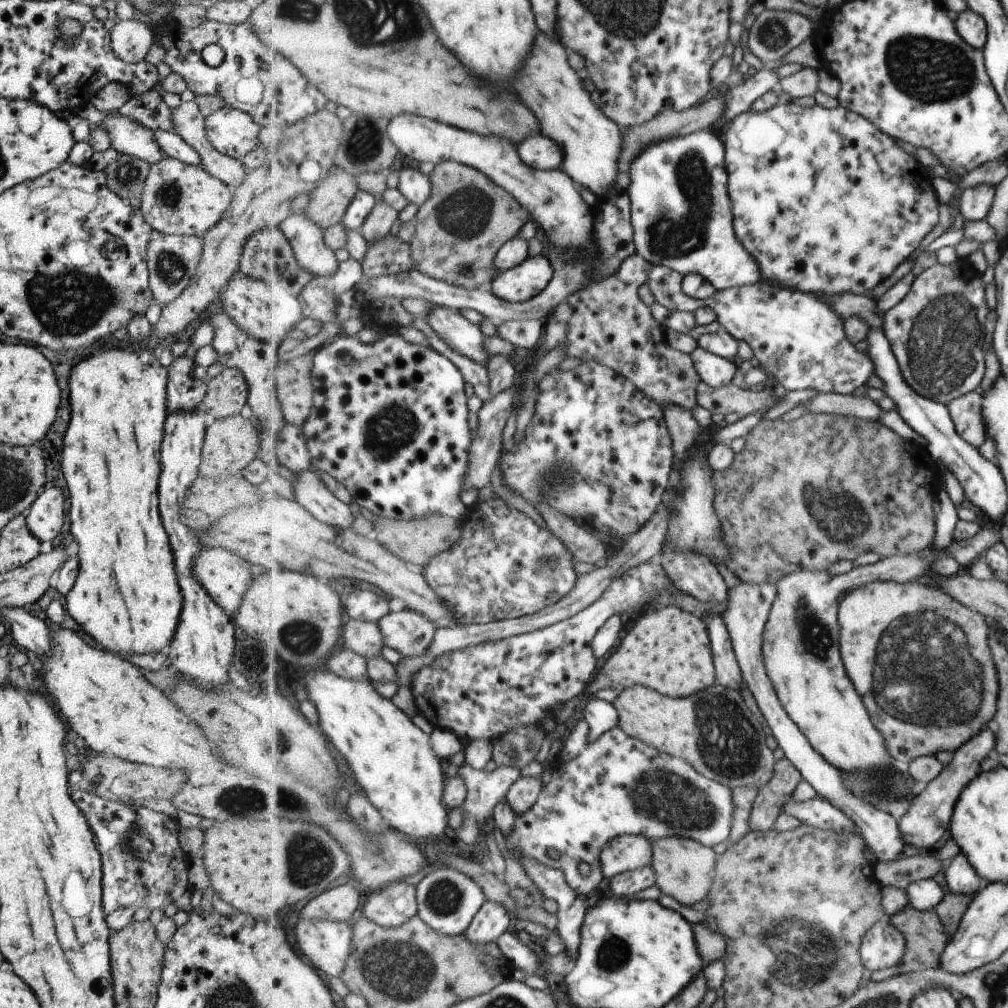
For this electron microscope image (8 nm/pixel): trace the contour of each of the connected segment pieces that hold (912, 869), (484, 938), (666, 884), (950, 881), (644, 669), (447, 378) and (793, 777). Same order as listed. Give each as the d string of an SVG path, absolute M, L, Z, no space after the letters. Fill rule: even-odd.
M932 851L912 857L903 857L898 861L875 864L875 873L884 887L906 889L910 884L921 879L931 879L933 873L940 869L940 860L935 859Z
M485 901L465 932L472 942L490 947L509 928L512 915L501 905Z
M670 836L653 841L654 861L652 866L657 874L657 887L663 894L671 896L680 904L693 906L707 898L714 884L718 854L712 847L682 836Z
M957 853L943 870L945 884L955 894L975 894L983 882L980 876L971 868L965 856Z
M665 606L656 608L652 613L647 613L639 618L632 629L623 635L622 643L602 666L595 682L588 688L588 696L595 696L596 692L603 688L610 688L620 695L624 690L635 685L643 685L658 690L661 694L673 698L687 698L691 694L697 694L709 686L713 686L716 680L716 666L713 666L714 651L711 648L710 631L708 624L701 618L691 614L678 606Z
M397 333L388 334L372 343L364 344L353 335L340 334L333 342L326 342L314 351L314 386L315 404L311 416L303 426L303 432L312 458L312 465L317 472L330 474L343 486L348 488L355 502L360 507L365 507L380 517L391 519L426 519L431 515L445 515L461 519L467 512L461 492L466 490L465 480L469 474L470 446L473 444L473 432L469 426L469 406L467 406L467 394L465 394L466 379L462 370L445 358L430 345L418 345L410 343L403 335Z
M787 758L777 760L774 776L769 783L758 788L749 817L751 831L768 831L775 826L786 802L803 780L799 769Z

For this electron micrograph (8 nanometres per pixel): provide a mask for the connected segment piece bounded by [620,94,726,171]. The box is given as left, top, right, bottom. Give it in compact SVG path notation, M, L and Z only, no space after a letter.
M726 94L717 98L709 97L696 107L676 111L675 109L667 109L663 113L658 114L653 120L641 124L641 126L629 126L628 131L622 136L622 154L620 160L620 170L625 170L632 166L635 160L647 146L660 143L664 139L672 139L675 136L685 136L693 134L695 131L705 129L711 130L723 116L726 109Z

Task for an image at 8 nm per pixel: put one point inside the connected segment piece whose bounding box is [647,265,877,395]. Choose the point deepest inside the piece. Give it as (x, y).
(797, 337)

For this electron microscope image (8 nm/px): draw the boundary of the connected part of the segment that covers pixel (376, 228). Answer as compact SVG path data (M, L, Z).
M378 198L378 203L367 217L361 232L368 245L396 231L397 218L399 218L399 211L394 209L385 199Z

